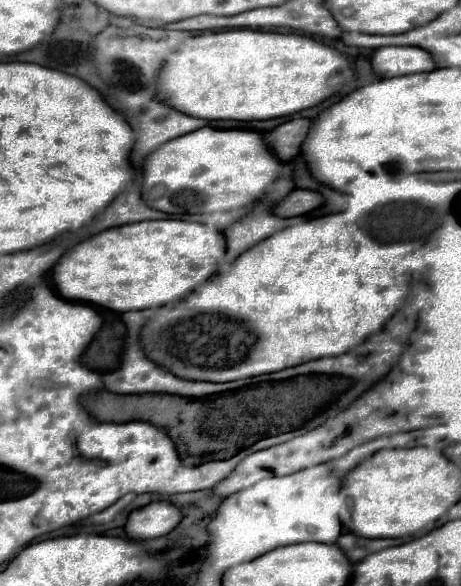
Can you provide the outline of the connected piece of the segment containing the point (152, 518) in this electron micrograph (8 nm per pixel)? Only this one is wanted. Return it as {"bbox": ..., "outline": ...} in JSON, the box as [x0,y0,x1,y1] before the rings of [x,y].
{"bbox":[124,503,180,541],"outline":[[[150,503],[128,515],[124,531],[128,539],[146,541],[168,535],[180,523],[180,511],[170,503]]]}

